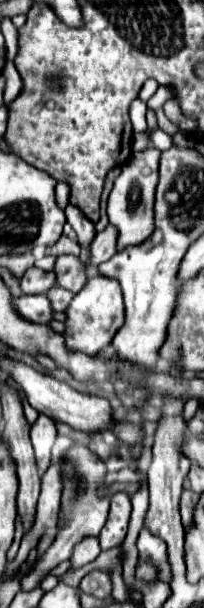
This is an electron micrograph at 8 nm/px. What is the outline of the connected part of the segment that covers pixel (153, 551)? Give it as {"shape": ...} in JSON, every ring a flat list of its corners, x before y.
{"shape":[[142,528,140,536,138,536,138,552,140,552,140,560,150,560,158,566,162,582,172,580,170,562,168,562,168,546,162,538,158,538,158,536,150,534,146,528]]}

